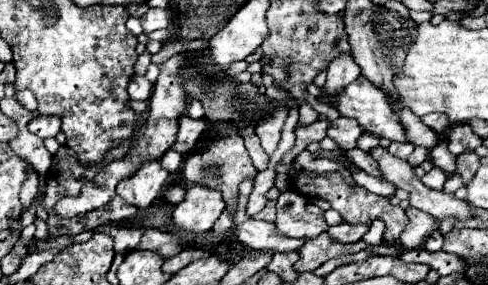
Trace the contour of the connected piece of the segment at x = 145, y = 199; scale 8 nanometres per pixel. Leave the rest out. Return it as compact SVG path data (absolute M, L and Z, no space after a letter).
M149 159L143 161L133 175L119 181L117 195L121 195L127 203L135 205L137 209L145 209L155 201L155 197L161 193L167 181L169 181L169 171L161 167L161 161Z

